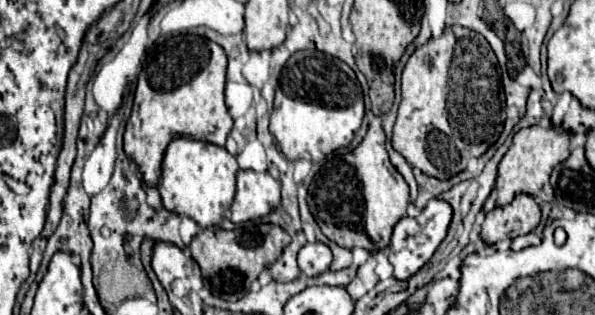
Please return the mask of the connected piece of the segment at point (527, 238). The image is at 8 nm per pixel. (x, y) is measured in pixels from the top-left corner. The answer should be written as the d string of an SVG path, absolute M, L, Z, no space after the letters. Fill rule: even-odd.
M528 233L528 235L522 235L522 237L516 237L512 239L512 249L518 251L518 249L524 249L524 247L530 247L530 245L539 245L541 238L534 233Z

